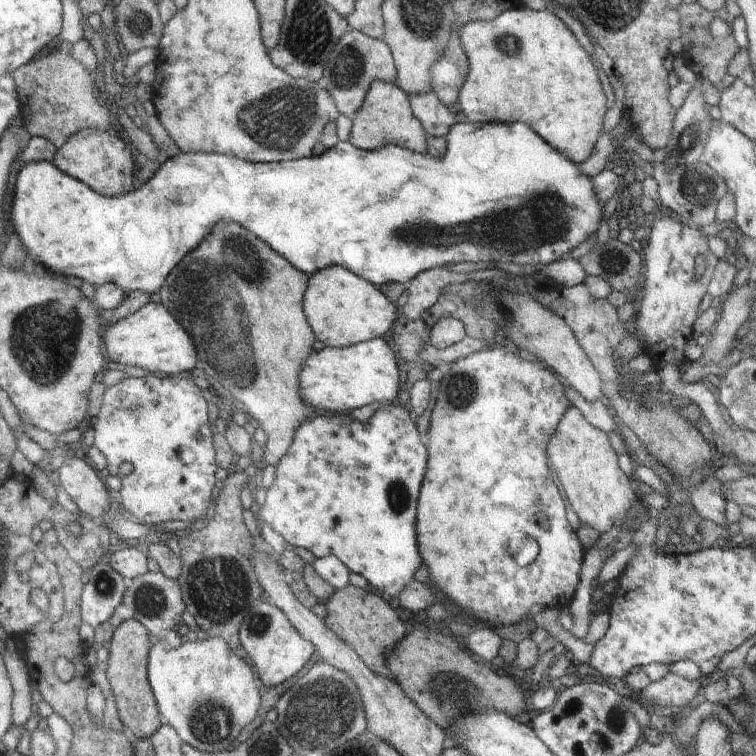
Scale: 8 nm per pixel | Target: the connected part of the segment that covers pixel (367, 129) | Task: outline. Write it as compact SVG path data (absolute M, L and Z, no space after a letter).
M375 81L369 89L364 104L351 117L353 124L349 141L355 147L373 151L383 146L396 145L427 154L428 133L417 115L413 113L409 94L393 82Z

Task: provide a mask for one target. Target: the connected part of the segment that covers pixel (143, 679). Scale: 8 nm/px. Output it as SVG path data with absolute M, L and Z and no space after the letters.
M133 618L120 621L114 628L111 640L106 674L116 696L120 721L132 739L152 737L164 723L149 679L149 658L157 639L152 636L145 624Z

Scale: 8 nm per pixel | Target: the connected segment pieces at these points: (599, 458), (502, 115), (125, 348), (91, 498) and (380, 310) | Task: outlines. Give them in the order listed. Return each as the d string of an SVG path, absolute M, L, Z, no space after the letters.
M570 404L558 430L554 430L554 438L550 438L549 442L550 464L556 466L563 493L580 522L600 533L610 530L616 522L624 519L634 502L634 492L628 476L616 464L616 454L608 444L604 431L598 430L598 427L592 428L581 410Z
M520 5L518 9L506 10L504 14L500 14L494 20L468 22L460 31L460 40L469 58L469 76L458 97L456 109L462 110L470 123L483 125L486 123L526 122L528 126L534 126L534 131L537 131L546 142L552 144L579 166L593 156L594 149L597 148L597 142L602 136L602 130L606 130L606 114L610 114L611 106L607 105L608 100L604 95L606 94L606 86L602 86L602 70L598 70L598 62L594 62L594 54L590 54L590 50L586 50L586 46L582 46L582 38L578 38L578 34L574 34L574 30L570 30L570 26L567 26L566 22L558 17L558 14L552 13L550 10L533 11Z
M149 301L140 310L116 320L114 324L106 324L106 350L109 351L110 360L124 364L124 366L138 366L150 372L163 372L164 374L178 374L188 372L196 364L196 348L192 344L189 334L177 322L177 319L170 314L169 310L162 304Z
M77 457L66 458L58 470L59 484L68 492L79 513L93 519L108 510L108 498L104 484L96 478L96 472Z
M328 266L325 269L318 270L317 273L309 276L308 288L304 296L305 314L308 316L316 338L326 347L349 347L358 343L375 339L376 336L384 336L392 324L396 324L396 308L391 299L383 292L380 292L374 283L363 279L354 274L353 271L346 270L342 266Z

